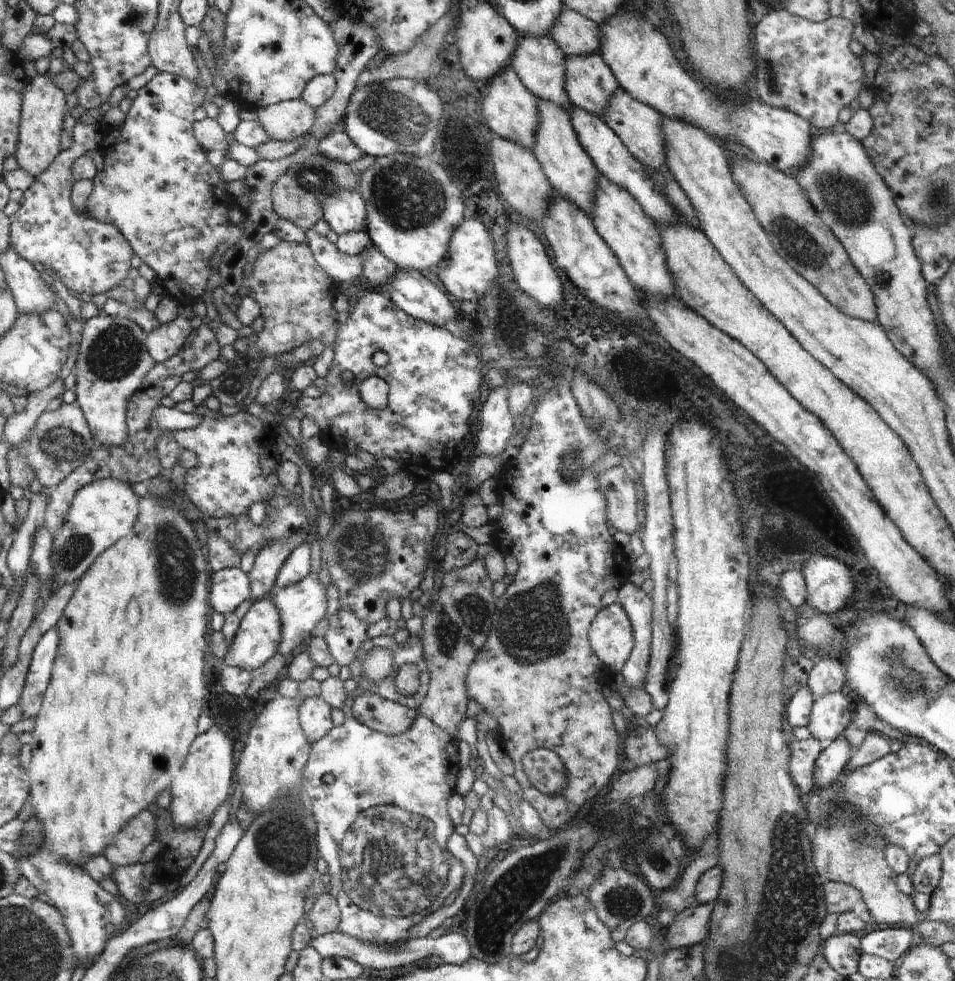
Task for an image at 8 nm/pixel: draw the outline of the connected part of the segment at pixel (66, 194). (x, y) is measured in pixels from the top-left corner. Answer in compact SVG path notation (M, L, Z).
M76 124L74 144L68 150L61 151L48 169L35 177L34 184L24 191L24 203L9 217L9 245L20 258L32 266L38 263L50 268L70 292L85 292L91 297L106 294L124 282L134 256L130 244L114 224L100 222L88 211L77 210L72 203L71 192L76 182L72 166L82 154L99 148L101 134L98 125Z

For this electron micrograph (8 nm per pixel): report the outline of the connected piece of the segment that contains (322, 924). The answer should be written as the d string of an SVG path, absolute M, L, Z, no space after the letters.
M320 894L309 904L308 918L319 935L332 934L339 926L338 904L330 894Z

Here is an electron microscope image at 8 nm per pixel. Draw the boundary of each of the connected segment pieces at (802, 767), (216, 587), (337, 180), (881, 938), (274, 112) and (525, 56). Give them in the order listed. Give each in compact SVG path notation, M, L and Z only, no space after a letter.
M810 737L808 740L788 739L790 750L790 777L802 794L809 794L816 785L814 779L814 762L820 756L820 741Z
M226 568L212 574L209 589L209 606L212 611L226 615L234 612L244 600L250 599L248 573L238 568Z
M312 154L304 162L290 166L288 171L277 179L275 186L272 186L271 198L274 211L278 217L290 221L306 232L314 228L318 220L323 219L322 204L328 196L332 196L340 188L358 192L360 180L362 180L362 172L354 174L349 163L338 162L322 154Z
M906 927L882 928L861 939L861 951L896 962L912 948L916 939L916 934Z
M295 99L256 108L255 111L258 113L258 124L272 140L290 142L310 132L316 109L308 106L304 100Z
M540 36L536 38L520 37L514 56L512 56L511 68L518 76L518 79L525 88L532 92L535 98L542 100L550 100L560 105L569 114L572 106L570 99L567 97L564 81L565 81L565 57L562 49L549 36Z

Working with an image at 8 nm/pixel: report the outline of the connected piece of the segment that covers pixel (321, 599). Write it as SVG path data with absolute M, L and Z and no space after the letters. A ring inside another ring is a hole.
M310 572L301 582L288 586L288 588L278 588L274 586L264 598L270 598L274 606L278 608L278 614L282 621L282 640L278 646L278 654L283 656L293 656L296 651L306 644L311 638L312 630L325 617L327 612L328 595L323 584L318 578L318 574Z

